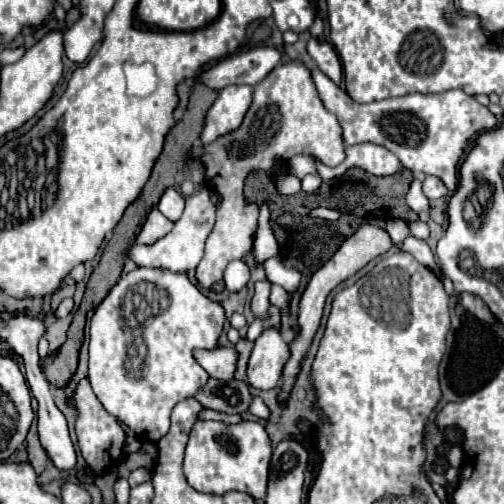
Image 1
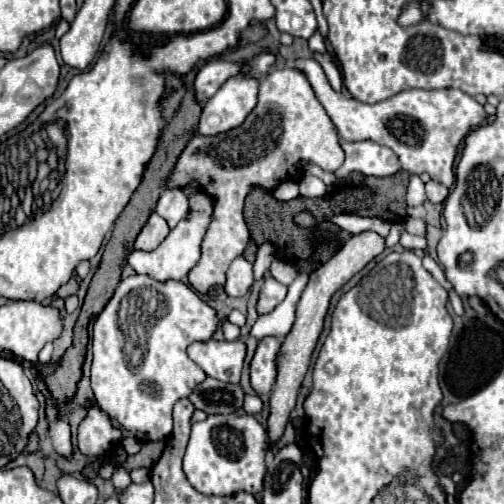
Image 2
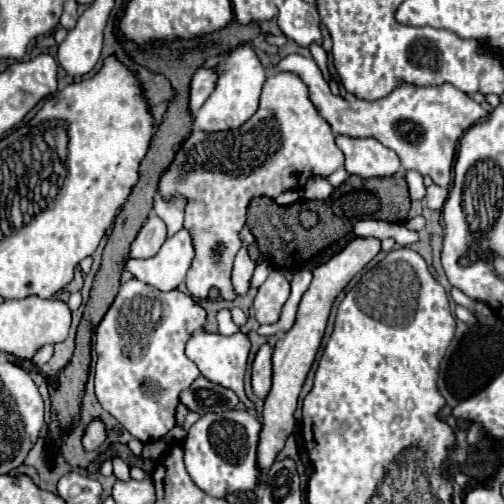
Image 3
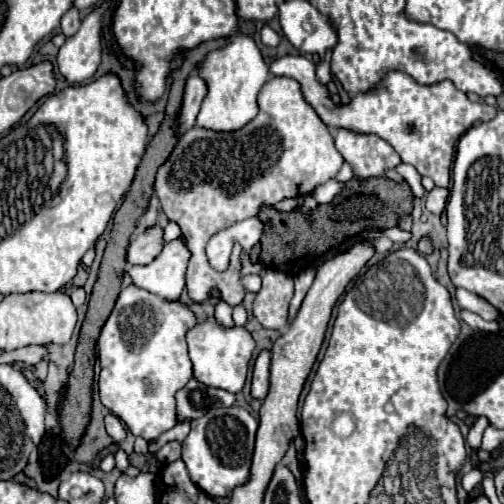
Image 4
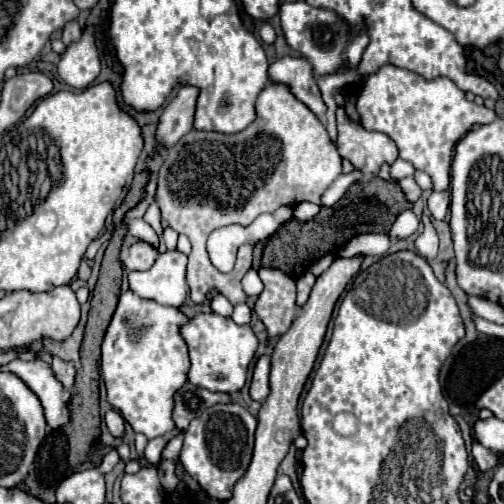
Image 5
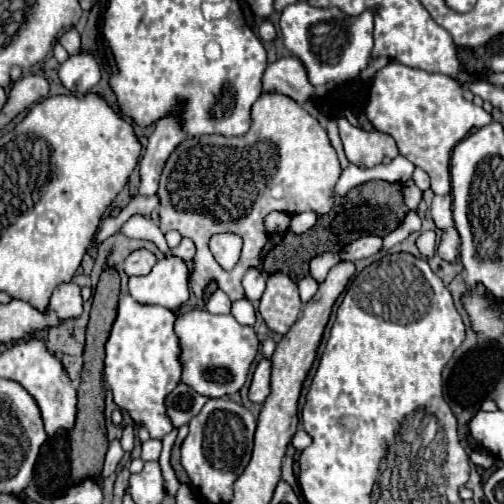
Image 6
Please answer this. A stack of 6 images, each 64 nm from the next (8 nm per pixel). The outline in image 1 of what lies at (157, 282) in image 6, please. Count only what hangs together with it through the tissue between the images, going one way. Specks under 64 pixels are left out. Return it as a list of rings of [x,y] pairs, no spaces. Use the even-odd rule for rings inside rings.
[[[202,188],[200,192],[194,192],[192,196],[186,198],[186,208],[180,216],[180,220],[174,224],[174,228],[156,240],[154,244],[136,244],[130,250],[130,258],[138,266],[148,266],[148,268],[168,268],[172,272],[190,272],[198,266],[198,262],[204,256],[204,244],[208,234],[212,232],[216,222],[216,206],[210,202],[208,190]]]

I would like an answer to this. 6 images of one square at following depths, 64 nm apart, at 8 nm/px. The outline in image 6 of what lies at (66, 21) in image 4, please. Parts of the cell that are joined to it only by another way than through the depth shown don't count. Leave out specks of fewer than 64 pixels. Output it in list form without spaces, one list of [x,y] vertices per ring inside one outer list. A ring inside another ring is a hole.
[[[70,28],[68,32],[62,34],[60,38],[60,44],[66,48],[68,54],[76,54],[80,50],[80,34],[76,28]]]

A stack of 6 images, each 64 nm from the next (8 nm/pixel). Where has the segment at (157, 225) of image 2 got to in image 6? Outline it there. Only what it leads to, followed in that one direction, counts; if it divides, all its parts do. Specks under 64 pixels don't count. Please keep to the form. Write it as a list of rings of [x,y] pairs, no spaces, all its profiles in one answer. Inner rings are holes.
[[[140,248],[140,250],[134,250],[134,252],[124,260],[124,272],[126,272],[128,276],[148,274],[154,264],[156,264],[156,256],[154,256],[150,250]]]

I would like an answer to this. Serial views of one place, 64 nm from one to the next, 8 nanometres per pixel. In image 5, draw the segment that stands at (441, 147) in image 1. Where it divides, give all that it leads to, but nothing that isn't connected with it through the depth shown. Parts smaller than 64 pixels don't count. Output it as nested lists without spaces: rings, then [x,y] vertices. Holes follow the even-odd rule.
[[[284,56],[270,64],[268,76],[272,82],[282,82],[288,84],[294,92],[294,96],[304,102],[316,116],[326,114],[326,104],[322,100],[322,94],[316,86],[314,80],[314,70],[312,64],[306,58],[294,58],[294,56]],[[384,66],[364,82],[356,110],[360,114],[360,126],[390,136],[400,150],[400,158],[412,162],[416,170],[426,172],[436,184],[434,190],[448,190],[450,186],[450,164],[456,142],[472,126],[496,120],[492,108],[468,102],[452,80],[436,78],[424,82],[422,76],[396,66]]]

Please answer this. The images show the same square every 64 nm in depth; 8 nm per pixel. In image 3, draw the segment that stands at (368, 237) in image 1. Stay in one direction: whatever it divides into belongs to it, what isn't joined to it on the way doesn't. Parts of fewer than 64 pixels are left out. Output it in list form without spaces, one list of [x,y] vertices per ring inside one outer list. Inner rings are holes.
[[[354,238],[348,242],[348,246],[338,252],[334,258],[330,258],[326,264],[318,266],[312,274],[312,284],[304,292],[300,306],[298,306],[298,316],[294,326],[284,334],[282,340],[276,342],[274,346],[274,358],[272,358],[272,368],[274,368],[274,378],[272,378],[272,390],[266,396],[264,404],[264,424],[262,424],[262,434],[260,434],[260,444],[258,444],[258,464],[262,474],[268,470],[268,464],[276,458],[276,454],[284,448],[284,440],[288,434],[294,432],[294,410],[298,402],[298,394],[302,390],[302,384],[306,380],[306,374],[312,368],[314,356],[320,348],[328,314],[332,308],[334,298],[344,290],[344,286],[380,252],[380,240],[378,238]]]

